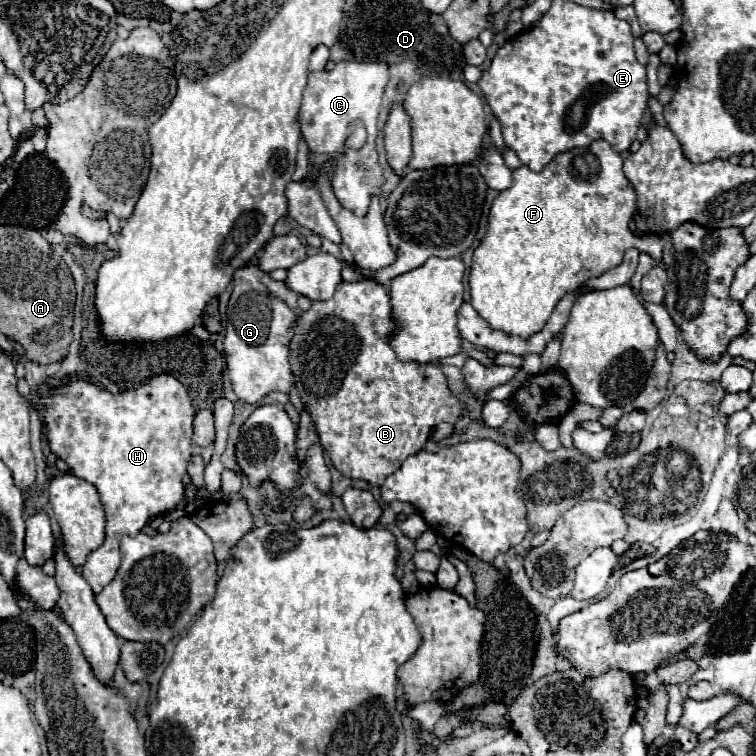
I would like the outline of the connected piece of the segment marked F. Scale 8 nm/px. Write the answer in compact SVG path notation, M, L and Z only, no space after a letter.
M595 140L587 148L567 150L555 156L541 172L533 172L527 166L513 170L513 184L495 198L489 212L487 234L473 254L469 290L477 314L487 320L491 328L527 340L547 326L557 302L565 294L577 290L583 280L601 276L619 266L629 248L639 248L659 262L663 238L657 238L655 234L640 237L629 230L635 202L635 190L623 174L623 160L605 140Z

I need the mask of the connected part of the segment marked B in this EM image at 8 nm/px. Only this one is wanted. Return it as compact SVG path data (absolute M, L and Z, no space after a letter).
M359 280L359 282L341 282L333 294L331 300L325 300L325 302L313 302L311 308L301 314L301 318L297 320L295 324L295 334L289 342L289 364L291 364L291 372L295 374L295 386L301 394L301 400L305 404L305 410L309 412L313 424L315 424L315 432L319 436L319 442L323 446L323 450L329 454L333 466L349 476L349 478L359 478L359 480L367 480L369 484L373 486L381 486L383 480L397 472L401 468L401 464L423 450L423 446L427 444L431 432L435 430L435 426L439 426L441 422L447 422L447 424L455 424L465 412L467 412L467 404L461 402L449 388L449 382L447 382L447 376L443 374L443 370L437 366L437 364L419 364L419 362L403 362L397 358L395 350L389 346L389 336L391 334L397 334L399 326L397 322L393 320L393 314L391 314L391 296L389 296L389 290L375 282L375 280Z

